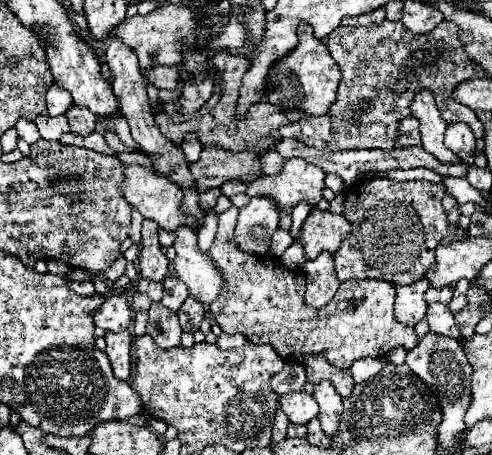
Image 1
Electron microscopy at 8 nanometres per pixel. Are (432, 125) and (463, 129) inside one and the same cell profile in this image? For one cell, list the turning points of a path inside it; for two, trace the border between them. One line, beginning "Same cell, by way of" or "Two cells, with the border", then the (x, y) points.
Two cells, with the border (447, 123), (444, 144), (450, 150), (452, 150), (454, 154), (457, 154), (457, 157), (460, 157), (462, 162)

